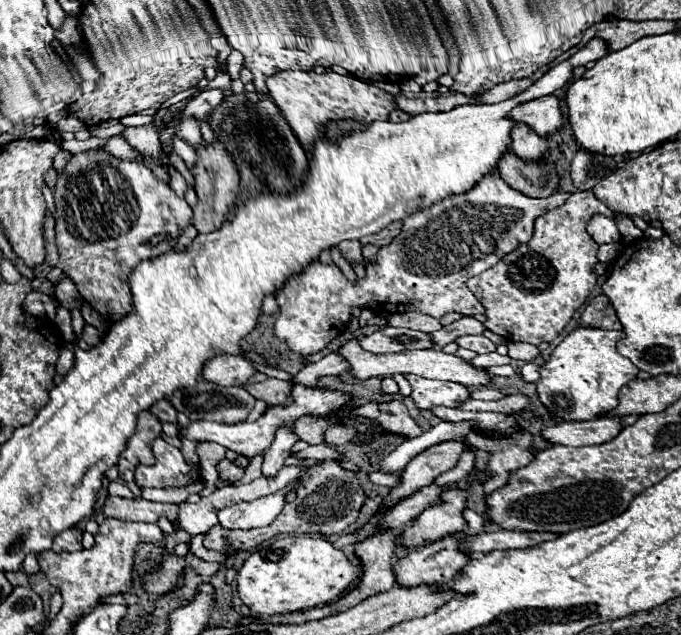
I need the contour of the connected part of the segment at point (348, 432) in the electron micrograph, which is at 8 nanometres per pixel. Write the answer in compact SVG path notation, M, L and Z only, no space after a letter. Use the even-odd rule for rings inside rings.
M331 426L325 432L325 442L327 444L335 444L335 446L345 446L353 438L355 438L355 430L353 428L345 428L345 426Z

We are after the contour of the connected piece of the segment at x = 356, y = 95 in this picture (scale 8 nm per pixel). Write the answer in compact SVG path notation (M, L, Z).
M283 70L267 78L267 88L281 114L285 114L291 130L297 134L307 156L311 156L313 142L323 136L327 122L351 118L361 124L371 124L373 120L389 120L389 112L397 108L395 94L385 92L355 76L343 76L333 70Z

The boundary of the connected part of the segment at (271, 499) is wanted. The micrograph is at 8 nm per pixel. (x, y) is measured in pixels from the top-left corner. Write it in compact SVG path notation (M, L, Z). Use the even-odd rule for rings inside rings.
M297 476L289 486L277 490L277 494L267 494L265 498L229 506L219 512L219 524L227 530L249 530L249 528L267 526L283 510L285 496L289 492L295 492L299 486L301 486L301 476Z

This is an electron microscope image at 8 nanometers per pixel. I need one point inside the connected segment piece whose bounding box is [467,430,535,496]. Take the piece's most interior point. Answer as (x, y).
(507, 453)

